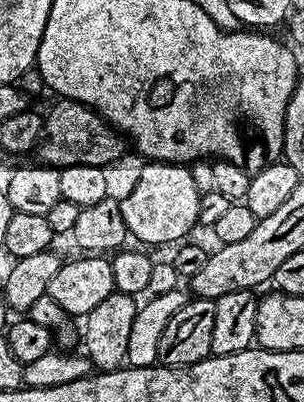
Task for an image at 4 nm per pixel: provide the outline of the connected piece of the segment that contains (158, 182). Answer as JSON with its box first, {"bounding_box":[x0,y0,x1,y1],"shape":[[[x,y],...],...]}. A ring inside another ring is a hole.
{"bounding_box":[120,162,199,246],"shape":[[[148,162],[135,185],[120,200],[128,234],[144,246],[176,244],[184,240],[184,236],[198,224],[199,195],[188,166],[176,162]]]}

